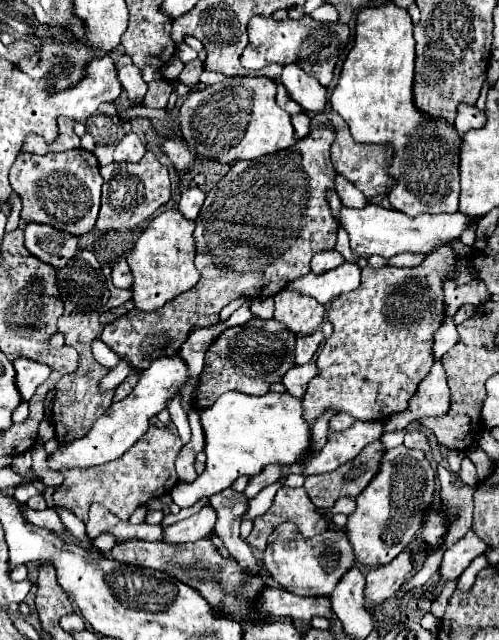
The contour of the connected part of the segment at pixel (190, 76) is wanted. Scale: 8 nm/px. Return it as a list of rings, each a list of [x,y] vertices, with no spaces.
[[[193,60],[191,64],[185,64],[183,72],[175,80],[185,84],[185,86],[189,86],[189,88],[193,88],[193,86],[197,86],[201,72],[203,72],[203,62],[201,60]]]

